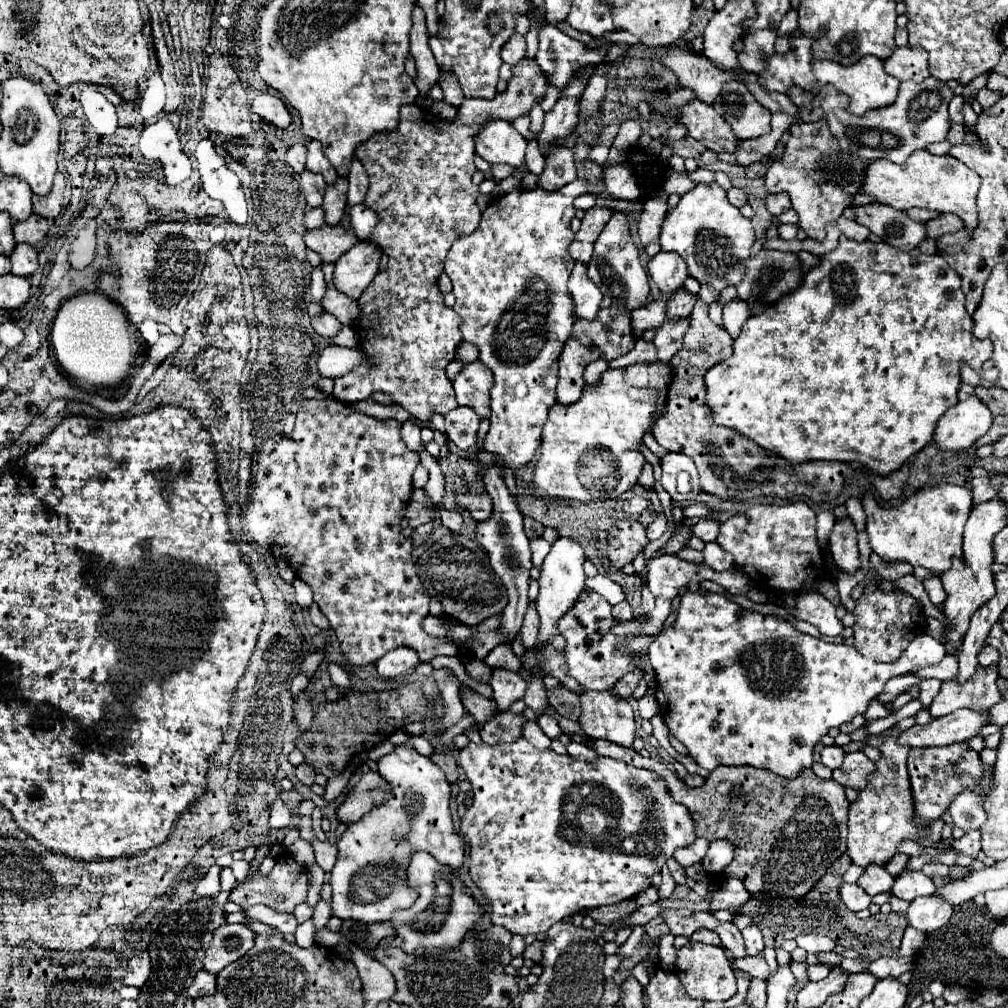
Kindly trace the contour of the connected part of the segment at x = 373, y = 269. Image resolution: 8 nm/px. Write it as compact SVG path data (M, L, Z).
M358 242L336 260L334 286L338 292L358 300L366 286L374 280L380 264L380 250L370 242Z

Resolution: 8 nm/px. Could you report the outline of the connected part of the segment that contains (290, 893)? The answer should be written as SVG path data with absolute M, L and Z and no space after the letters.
M280 856L276 860L276 866L274 870L270 872L268 878L262 878L262 876L256 876L252 878L250 882L246 882L242 888L234 890L230 894L230 900L236 902L244 912L250 908L250 906L256 906L256 904L264 904L276 912L292 912L296 904L302 904L306 902L306 890L308 890L308 876L306 876L306 868L300 866L292 856Z

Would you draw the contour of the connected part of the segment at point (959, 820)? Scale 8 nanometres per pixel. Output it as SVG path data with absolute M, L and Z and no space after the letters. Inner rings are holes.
M966 790L962 796L958 796L950 804L950 814L952 814L956 826L960 826L964 830L978 828L986 820L984 800L980 796L976 796L976 794L972 794L970 790Z

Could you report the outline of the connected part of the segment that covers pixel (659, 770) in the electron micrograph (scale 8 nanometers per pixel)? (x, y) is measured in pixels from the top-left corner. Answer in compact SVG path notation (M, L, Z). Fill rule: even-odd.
M592 740L590 748L600 756L628 760L636 768L654 770L666 782L670 796L688 808L698 838L708 842L724 838L734 844L734 860L718 878L738 878L756 898L802 898L846 852L850 802L842 784L818 778L812 768L802 770L796 780L784 780L770 770L752 766L718 766L702 786L686 788L666 764L644 758L632 748L622 748L606 740ZM792 782L796 784L794 790L790 788ZM768 796L774 798L770 800Z

